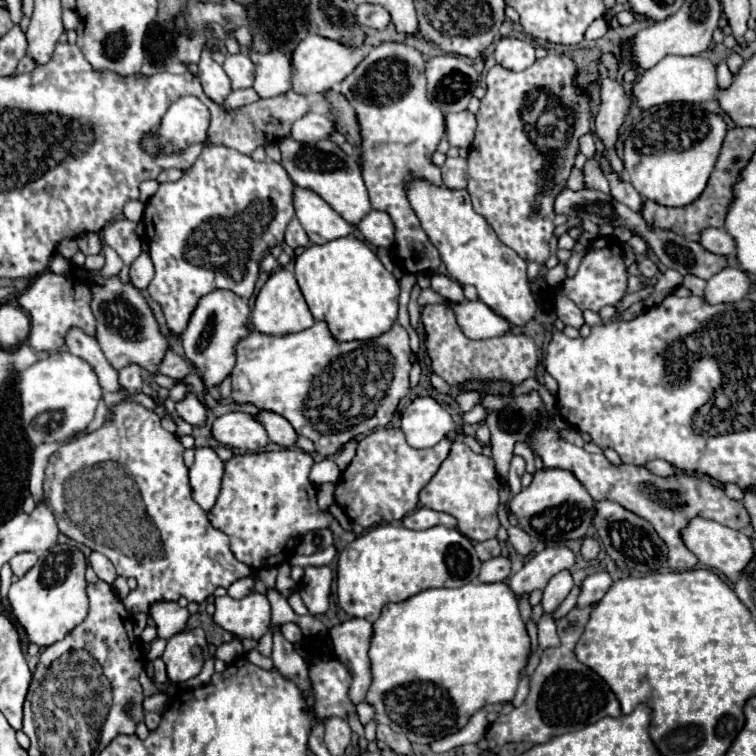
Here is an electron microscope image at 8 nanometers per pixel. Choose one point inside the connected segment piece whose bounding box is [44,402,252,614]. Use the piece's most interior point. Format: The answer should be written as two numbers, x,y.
123,491

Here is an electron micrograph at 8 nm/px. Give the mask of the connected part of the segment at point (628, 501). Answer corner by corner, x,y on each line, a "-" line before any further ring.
536,416
536,424
540,424
540,428
536,428
536,432
532,432
532,440
528,440
528,446
532,448
534,454
538,454
542,458
542,462
546,462
546,468
570,470
586,486
586,490
590,492
590,496
596,502
612,500
612,502
618,502
620,506
624,506
626,510
646,518
656,528
660,538
668,544
668,550
670,550
668,564
674,570
692,570
698,564
698,558
684,546
682,536
680,536
680,530
692,518
696,518
696,516
710,518
724,526
732,526
734,530
740,530
750,524
750,516
748,516
746,508
742,506
742,502
730,500
722,488
716,488
708,480
700,482
700,478
684,474
684,472
678,472
674,478
658,478
654,474
650,474
646,468
638,468
632,464
612,466
604,454
590,454
584,448
578,448
578,446
570,444
568,440
564,440
558,434
558,430
554,428
554,424
544,426
540,416

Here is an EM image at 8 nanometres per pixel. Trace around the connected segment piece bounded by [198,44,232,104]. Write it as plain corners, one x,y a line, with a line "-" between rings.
208,44
204,46
204,52
200,54
198,66
200,66
198,78
200,78
200,82
202,82
204,94
206,94
212,102
222,104
222,102
228,98
228,94
232,92
232,86
230,86
230,78
226,76
224,68
212,60
212,54
210,54

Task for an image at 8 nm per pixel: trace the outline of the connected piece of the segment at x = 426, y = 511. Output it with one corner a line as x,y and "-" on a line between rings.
418,508
414,510
412,514
408,514
402,524
410,530
426,530
426,528
432,528
432,526
446,526
446,528
456,528
456,520
450,516
450,514
444,514
444,512
436,512
436,510
430,510
430,508

